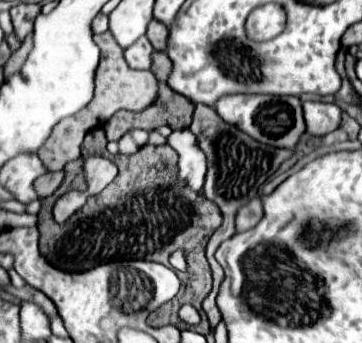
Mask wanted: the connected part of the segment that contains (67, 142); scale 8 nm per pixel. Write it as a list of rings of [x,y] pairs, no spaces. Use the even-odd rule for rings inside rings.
[[[110,32],[104,34],[96,34],[93,38],[100,44],[102,50],[102,60],[98,65],[96,72],[96,90],[94,90],[94,100],[82,108],[82,112],[78,112],[76,116],[70,116],[66,120],[62,120],[62,124],[58,124],[58,128],[54,128],[50,140],[42,146],[42,152],[38,152],[38,156],[42,158],[42,162],[50,168],[50,170],[62,170],[62,166],[70,160],[76,160],[80,156],[80,146],[84,136],[98,126],[104,126],[118,110],[130,110],[130,112],[140,112],[142,108],[148,108],[156,96],[158,96],[158,80],[150,70],[132,70],[126,64],[124,58],[124,50],[118,46],[116,38]],[[56,136],[62,136],[60,146],[56,146]]]

